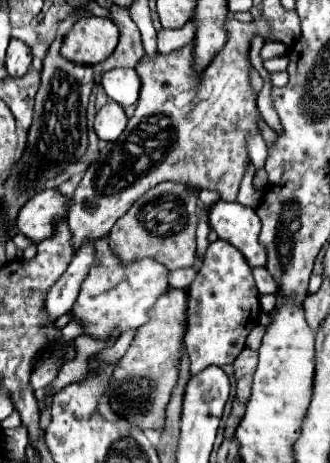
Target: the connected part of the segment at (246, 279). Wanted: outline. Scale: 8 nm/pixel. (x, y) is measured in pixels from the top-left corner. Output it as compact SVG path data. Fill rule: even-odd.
M217 239L209 243L203 267L189 287L189 327L185 335L191 359L191 375L201 373L209 365L229 365L243 351L249 331L259 323L259 291L251 275L251 267L235 245Z

